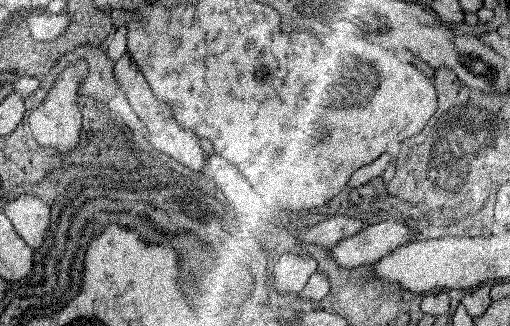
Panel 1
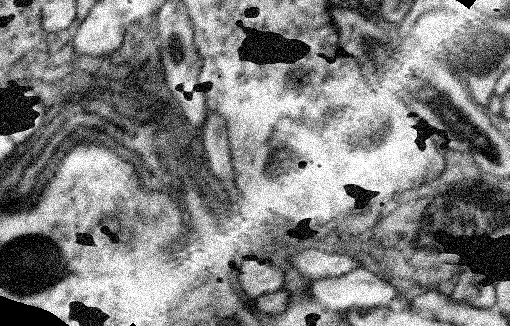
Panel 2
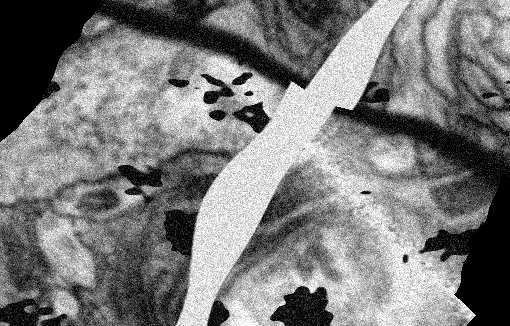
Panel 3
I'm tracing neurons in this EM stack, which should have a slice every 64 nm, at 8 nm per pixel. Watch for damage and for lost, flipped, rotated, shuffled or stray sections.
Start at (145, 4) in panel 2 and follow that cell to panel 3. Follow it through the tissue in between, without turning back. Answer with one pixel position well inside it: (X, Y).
(65, 254)

